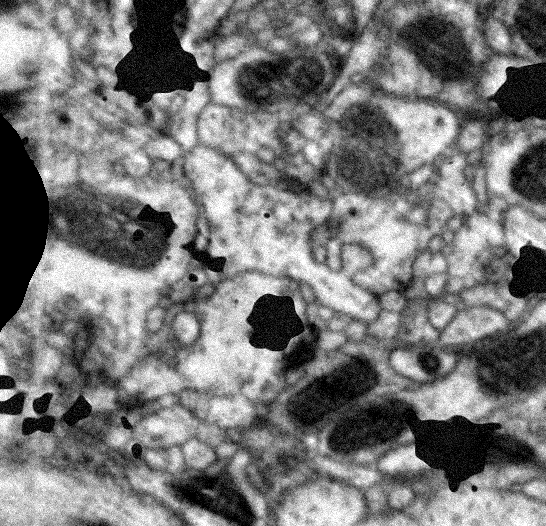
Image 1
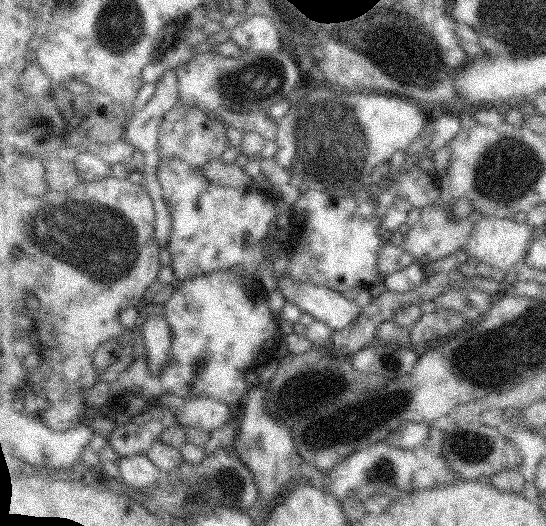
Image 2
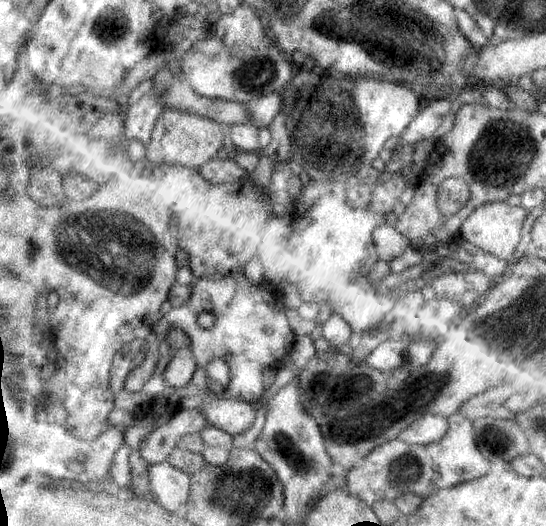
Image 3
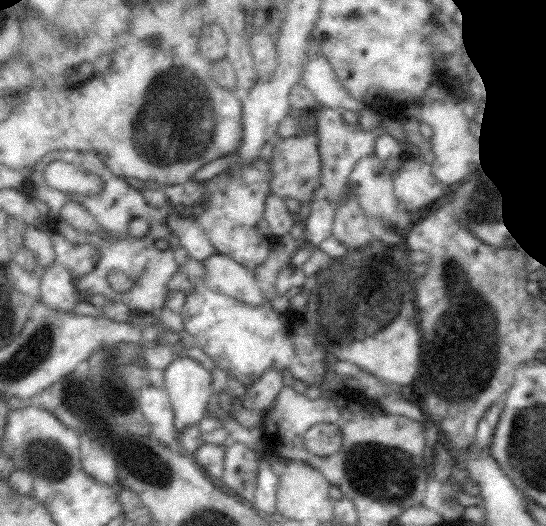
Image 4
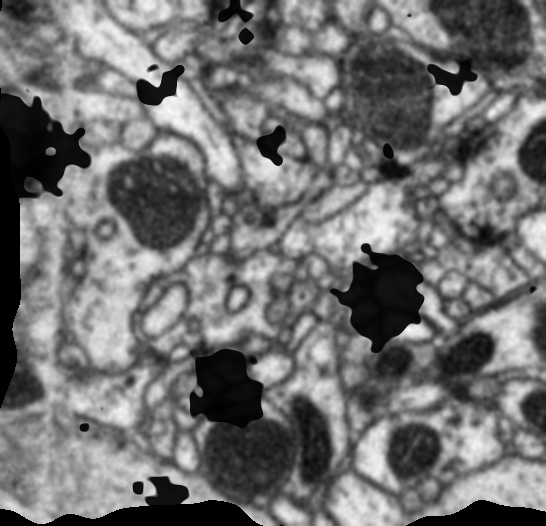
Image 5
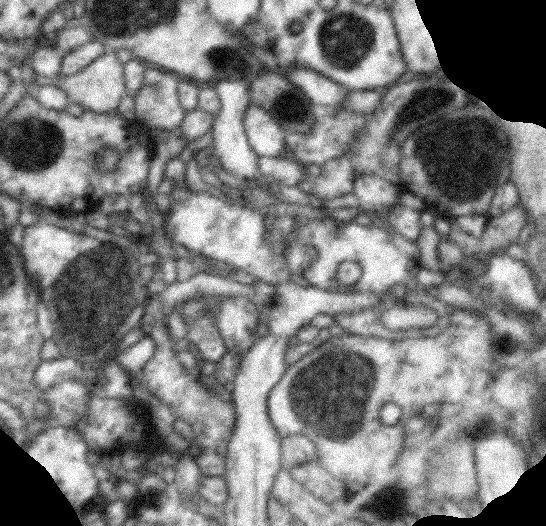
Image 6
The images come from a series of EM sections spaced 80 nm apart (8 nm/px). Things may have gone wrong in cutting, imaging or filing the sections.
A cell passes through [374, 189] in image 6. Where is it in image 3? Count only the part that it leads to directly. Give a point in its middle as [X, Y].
[235, 416]

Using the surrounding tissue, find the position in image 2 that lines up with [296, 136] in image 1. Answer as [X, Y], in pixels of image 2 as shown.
[259, 138]

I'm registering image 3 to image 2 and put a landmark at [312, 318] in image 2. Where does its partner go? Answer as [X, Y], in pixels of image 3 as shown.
[331, 315]

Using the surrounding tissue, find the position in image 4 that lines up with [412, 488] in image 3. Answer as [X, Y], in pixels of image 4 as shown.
[39, 474]

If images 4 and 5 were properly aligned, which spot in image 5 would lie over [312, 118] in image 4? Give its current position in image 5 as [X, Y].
[206, 69]

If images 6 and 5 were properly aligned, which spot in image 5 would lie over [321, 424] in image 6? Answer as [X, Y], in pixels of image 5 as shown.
[146, 172]

